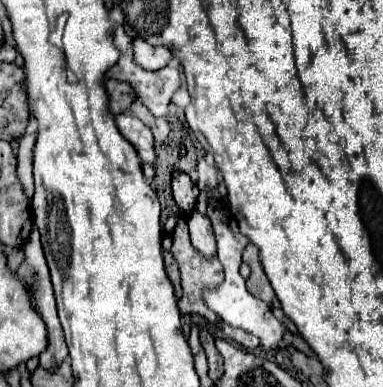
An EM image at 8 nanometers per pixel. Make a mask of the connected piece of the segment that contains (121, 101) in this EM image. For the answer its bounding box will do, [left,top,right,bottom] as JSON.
[104,81,134,115]

